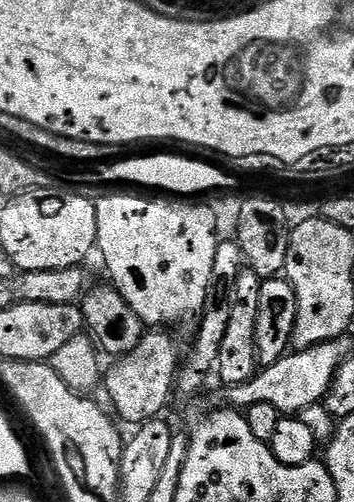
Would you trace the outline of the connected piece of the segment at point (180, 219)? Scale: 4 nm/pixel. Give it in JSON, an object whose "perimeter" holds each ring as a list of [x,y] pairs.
{"perimeter":[[[107,195],[104,199],[94,200],[97,213],[97,251],[103,254],[103,263],[111,274],[110,286],[121,293],[121,297],[137,313],[137,317],[148,328],[159,329],[163,323],[187,323],[198,320],[205,305],[205,293],[209,289],[209,277],[213,277],[213,257],[217,257],[217,245],[221,242],[220,236],[215,236],[215,211],[206,207],[203,201],[172,201],[167,197],[155,197],[159,199],[146,199],[143,195]]]}

